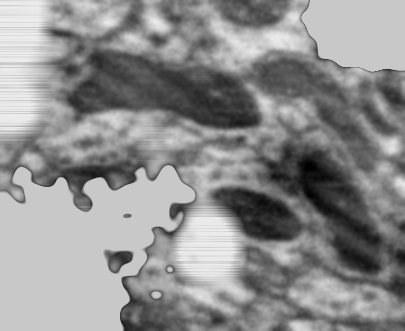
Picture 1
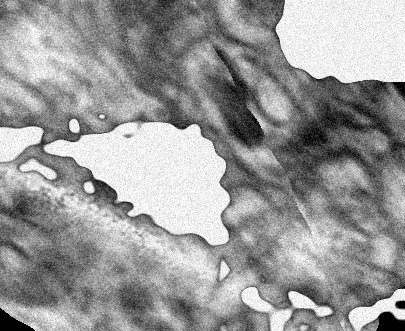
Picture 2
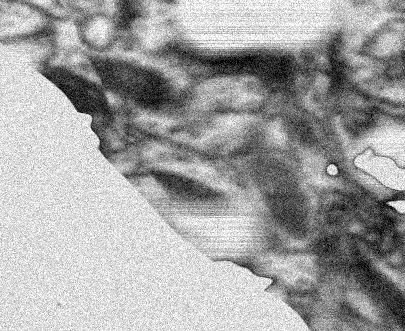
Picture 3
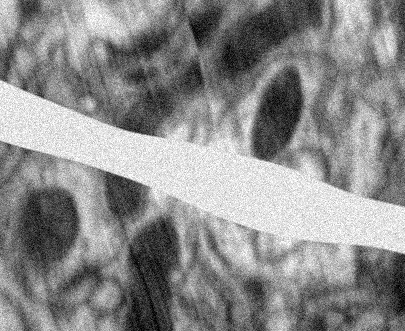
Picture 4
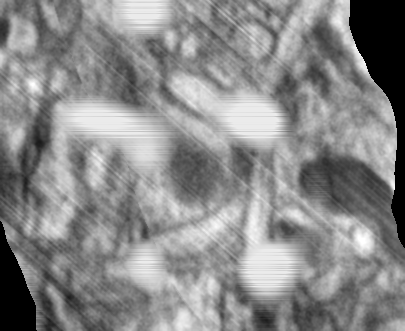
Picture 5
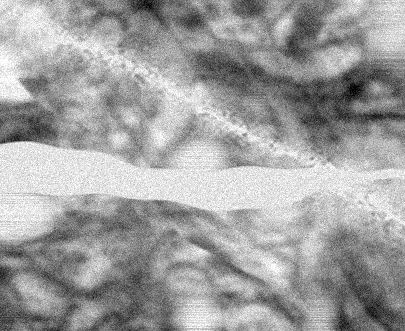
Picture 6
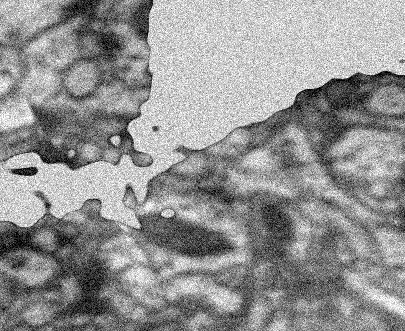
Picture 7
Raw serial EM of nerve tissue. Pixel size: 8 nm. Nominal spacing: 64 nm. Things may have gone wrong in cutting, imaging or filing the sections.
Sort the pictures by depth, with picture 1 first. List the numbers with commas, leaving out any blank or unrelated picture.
1, 4, 3, 7, 2, 6, 5

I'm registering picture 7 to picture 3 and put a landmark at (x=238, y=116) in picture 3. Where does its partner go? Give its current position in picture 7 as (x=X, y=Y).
(x=222, y=155)

